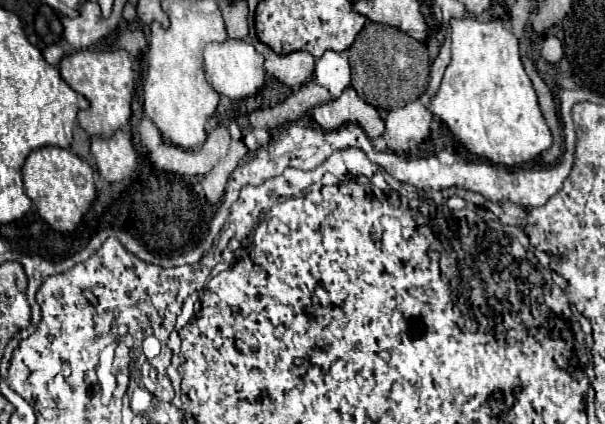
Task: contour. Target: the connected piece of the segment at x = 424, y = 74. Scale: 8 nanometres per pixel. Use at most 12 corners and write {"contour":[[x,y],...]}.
{"contour":[[366,24],[348,50],[352,88],[380,114],[418,100],[426,46]]}

